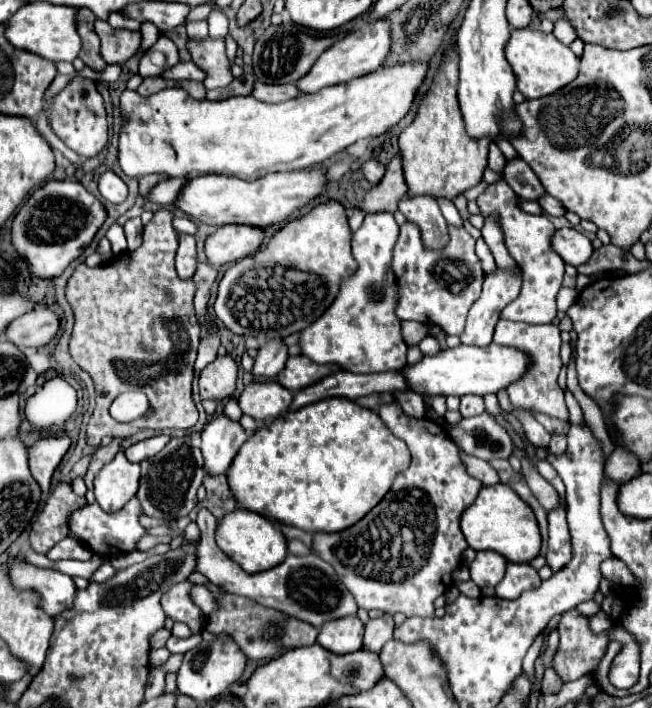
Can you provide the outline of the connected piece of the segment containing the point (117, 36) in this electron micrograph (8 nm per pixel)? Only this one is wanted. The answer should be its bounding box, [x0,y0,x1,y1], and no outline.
[95,20,141,66]

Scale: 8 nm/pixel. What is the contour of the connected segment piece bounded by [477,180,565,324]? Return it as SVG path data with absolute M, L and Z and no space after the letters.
M505 180L497 184L489 184L487 192L481 194L477 199L479 214L483 218L497 218L499 224L505 224L505 248L509 254L519 262L523 275L523 286L516 300L505 308L505 314L501 314L507 320L519 320L519 322L533 322L533 324L543 324L551 322L557 314L555 308L555 296L563 284L563 274L565 274L565 262L561 256L551 248L551 238L555 234L555 226L551 224L549 218L543 214L531 216L525 214L517 208L517 194L509 188Z

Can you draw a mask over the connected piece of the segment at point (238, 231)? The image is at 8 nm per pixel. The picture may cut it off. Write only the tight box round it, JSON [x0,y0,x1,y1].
[205,224,265,268]

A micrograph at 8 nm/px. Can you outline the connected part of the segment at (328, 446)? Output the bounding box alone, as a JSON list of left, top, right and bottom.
[227,398,407,534]

